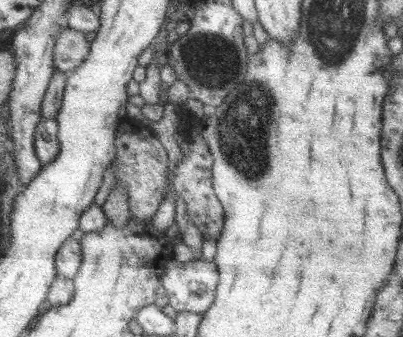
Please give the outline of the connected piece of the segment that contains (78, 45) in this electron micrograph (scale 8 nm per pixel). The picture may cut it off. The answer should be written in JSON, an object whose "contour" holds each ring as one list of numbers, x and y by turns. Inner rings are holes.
{"contour":[[72,27,65,29,58,38,55,61,57,69,72,73,82,67,93,48,93,41,86,37,85,31]]}

